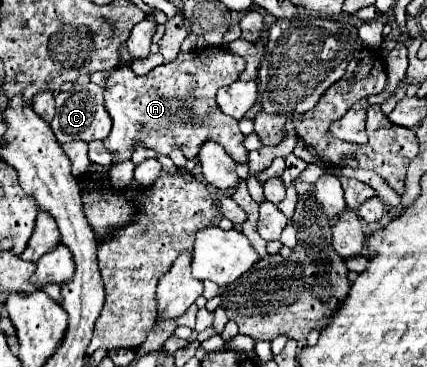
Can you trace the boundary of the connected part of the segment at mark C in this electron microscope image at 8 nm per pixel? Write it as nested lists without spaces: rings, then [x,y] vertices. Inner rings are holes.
[[[84,83],[84,85],[74,85],[68,91],[60,91],[56,95],[56,115],[50,123],[56,141],[68,143],[68,141],[96,141],[96,139],[106,139],[110,129],[112,129],[112,119],[108,117],[108,111],[104,109],[104,89],[96,83]]]

